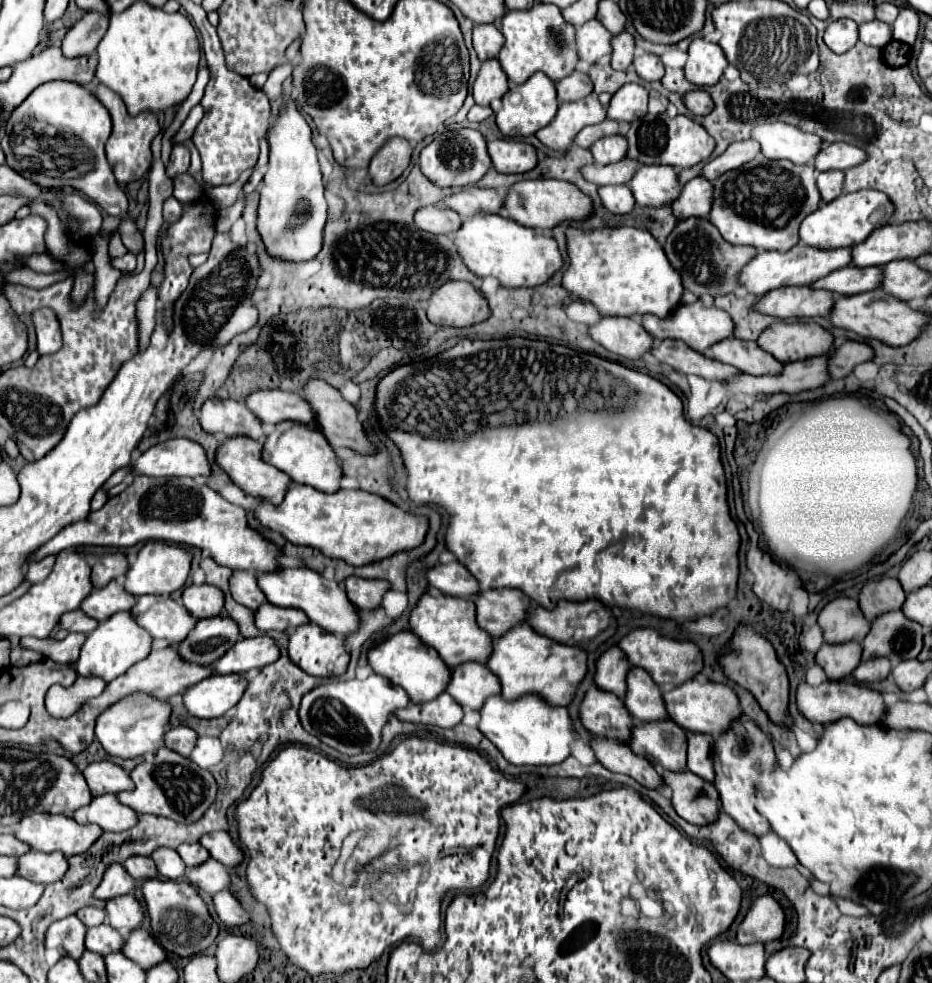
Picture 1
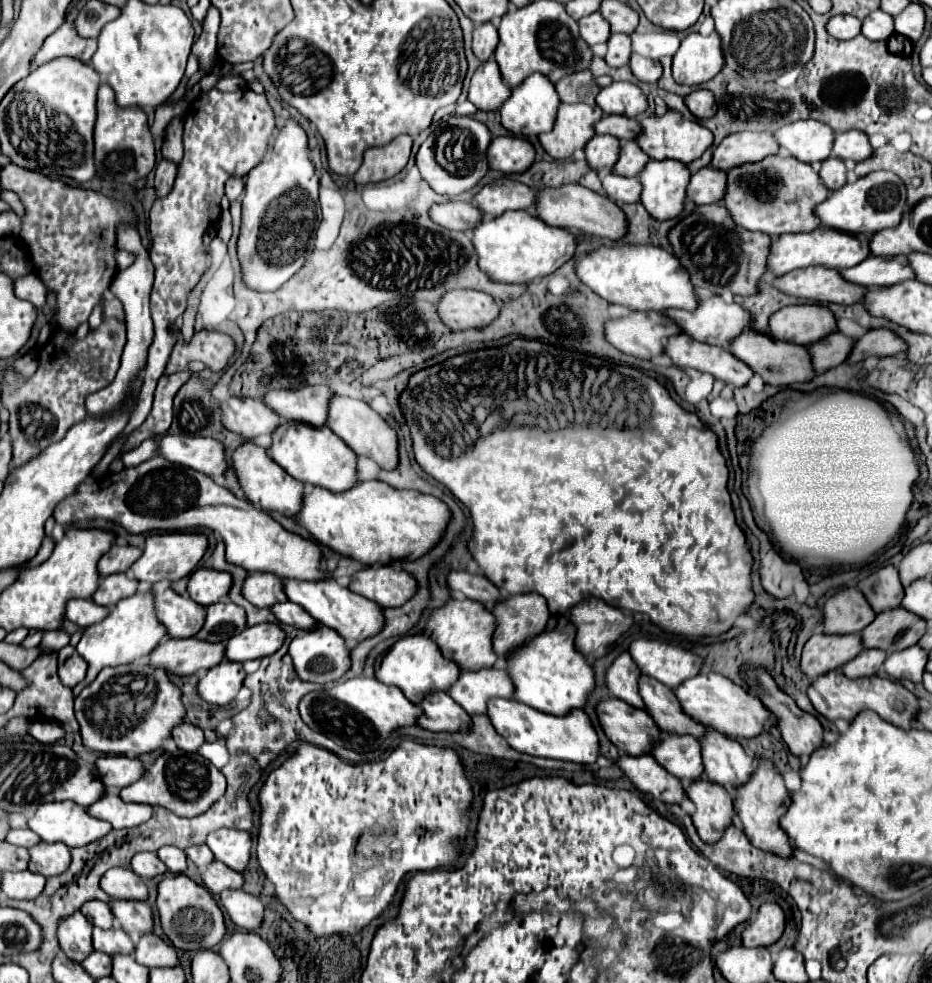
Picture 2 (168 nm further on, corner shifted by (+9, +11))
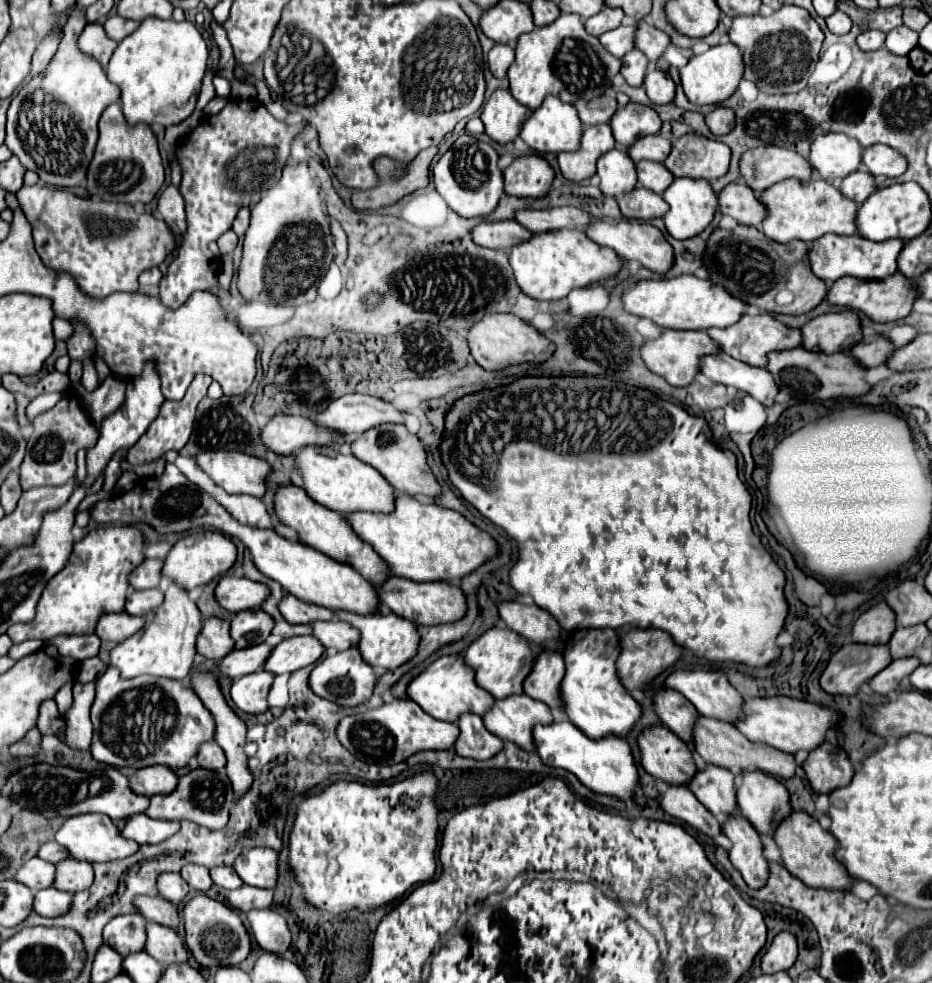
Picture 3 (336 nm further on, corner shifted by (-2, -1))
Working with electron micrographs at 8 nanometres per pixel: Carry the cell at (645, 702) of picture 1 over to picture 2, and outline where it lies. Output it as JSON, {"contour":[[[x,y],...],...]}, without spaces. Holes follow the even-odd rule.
{"contour":[[[643,675],[639,681],[639,693],[647,705],[647,711],[663,733],[693,735],[697,739],[707,733],[707,727],[703,727],[703,723],[699,725],[699,721],[689,717],[683,711],[677,695],[669,687],[663,687],[663,683]]]}

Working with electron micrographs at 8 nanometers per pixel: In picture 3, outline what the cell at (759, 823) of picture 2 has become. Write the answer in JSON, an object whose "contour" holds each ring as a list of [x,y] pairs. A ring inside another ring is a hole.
{"contour":[[[792,811],[782,823],[778,823],[774,831],[774,843],[778,845],[782,853],[782,865],[788,873],[802,879],[808,887],[822,887],[822,889],[846,889],[850,883],[850,877],[842,865],[838,865],[834,857],[836,841],[834,837],[820,827],[818,821],[814,821],[804,811]]]}

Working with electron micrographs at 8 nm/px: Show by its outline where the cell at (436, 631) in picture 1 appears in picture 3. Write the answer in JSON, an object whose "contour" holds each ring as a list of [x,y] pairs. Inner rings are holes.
{"contour":[[[490,627],[480,637],[476,637],[466,649],[464,649],[464,661],[476,671],[476,685],[486,689],[492,697],[508,697],[512,693],[522,693],[522,677],[530,671],[530,665],[534,661],[534,647],[526,637],[514,633],[508,627]]]}

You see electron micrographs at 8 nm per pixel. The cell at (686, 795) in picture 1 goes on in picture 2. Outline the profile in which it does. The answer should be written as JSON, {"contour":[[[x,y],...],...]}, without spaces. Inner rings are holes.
{"contour":[[[699,779],[687,787],[687,797],[697,805],[693,823],[699,837],[709,845],[717,843],[737,815],[729,791],[717,783]]]}

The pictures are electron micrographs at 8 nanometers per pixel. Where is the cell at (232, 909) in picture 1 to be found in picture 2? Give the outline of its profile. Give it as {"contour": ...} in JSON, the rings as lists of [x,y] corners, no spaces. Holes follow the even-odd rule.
{"contour":[[[231,889],[221,893],[221,901],[237,927],[249,929],[249,931],[261,927],[265,905],[261,903],[259,897],[245,893],[241,889]]]}

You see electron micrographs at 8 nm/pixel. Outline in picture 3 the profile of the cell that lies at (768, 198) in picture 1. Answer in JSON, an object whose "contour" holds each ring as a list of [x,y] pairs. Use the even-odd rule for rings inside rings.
{"contour":[[[786,179],[758,193],[756,197],[768,209],[768,217],[762,221],[762,233],[772,241],[786,243],[792,239],[800,239],[800,241],[812,243],[826,233],[834,233],[834,235],[856,233],[854,213],[858,211],[858,205],[852,199],[846,199],[836,187],[828,185],[822,179],[812,179],[806,183],[796,179]]]}

